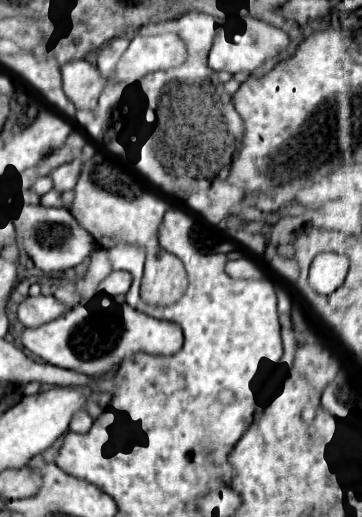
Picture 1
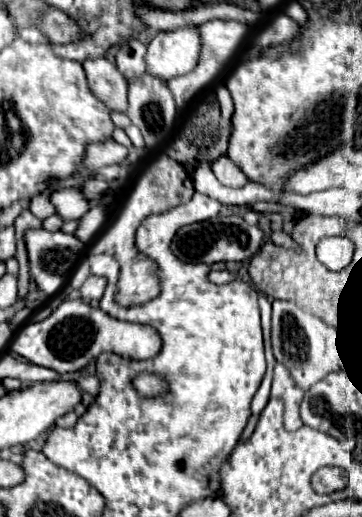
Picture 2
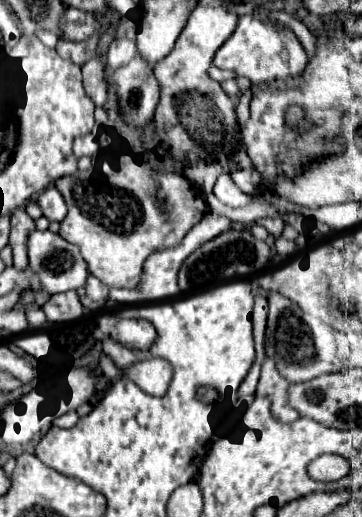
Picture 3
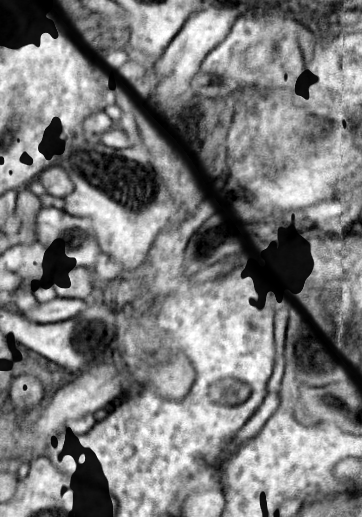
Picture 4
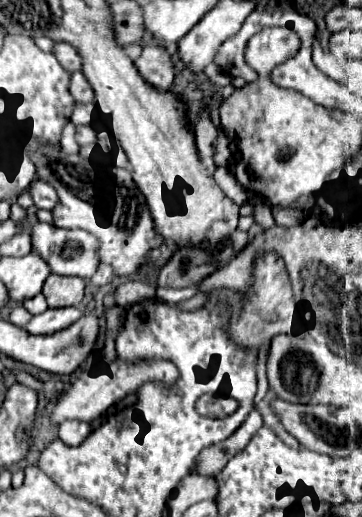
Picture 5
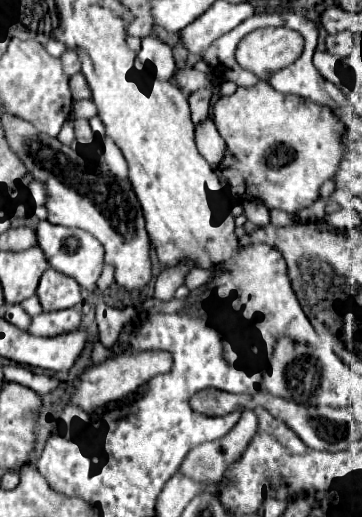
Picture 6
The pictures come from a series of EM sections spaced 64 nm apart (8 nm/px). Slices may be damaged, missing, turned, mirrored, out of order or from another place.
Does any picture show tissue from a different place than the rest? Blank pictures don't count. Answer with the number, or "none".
none

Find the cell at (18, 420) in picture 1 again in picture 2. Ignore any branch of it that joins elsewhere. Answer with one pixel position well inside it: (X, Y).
(17, 418)

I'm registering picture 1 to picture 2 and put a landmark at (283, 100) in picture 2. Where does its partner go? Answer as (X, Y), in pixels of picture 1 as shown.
(283, 115)

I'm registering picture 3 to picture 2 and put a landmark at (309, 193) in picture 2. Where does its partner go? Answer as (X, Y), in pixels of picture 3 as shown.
(321, 207)

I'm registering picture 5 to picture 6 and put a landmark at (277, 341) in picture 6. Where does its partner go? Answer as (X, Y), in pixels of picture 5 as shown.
(275, 347)

